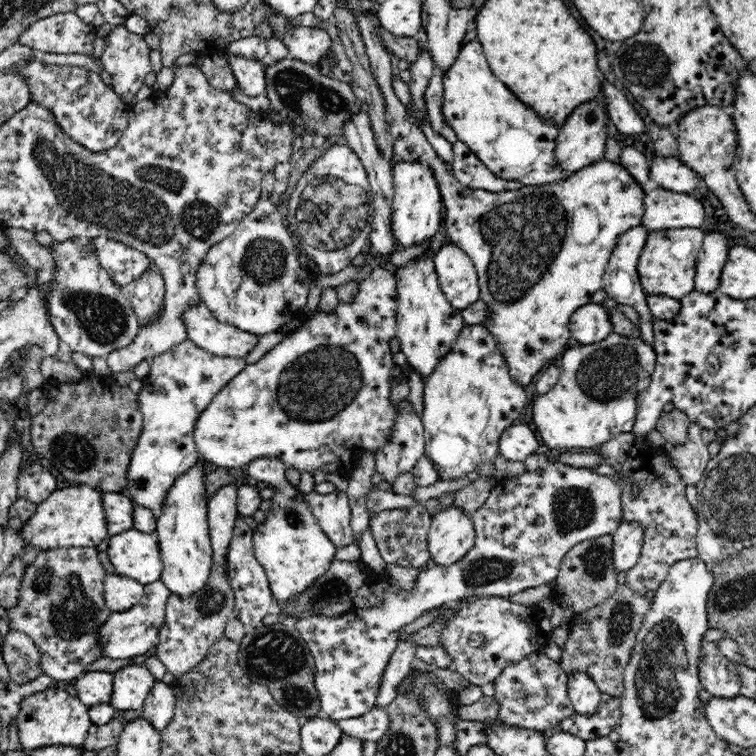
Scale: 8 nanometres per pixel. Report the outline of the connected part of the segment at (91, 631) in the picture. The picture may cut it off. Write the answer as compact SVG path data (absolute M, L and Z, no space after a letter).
M60 547L59 549L50 549L40 552L37 558L26 568L24 572L24 578L22 578L22 584L20 584L20 600L18 604L14 607L10 607L6 610L8 615L8 625L11 630L20 631L28 635L40 651L40 666L44 673L48 676L55 678L56 680L66 681L72 680L73 678L78 678L86 671L88 664L94 660L98 660L100 657L104 657L101 654L100 645L96 644L98 640L98 634L100 634L100 628L104 626L104 622L108 621L111 616L111 610L106 605L104 598L104 582L105 577L108 576L101 564L101 560L98 559L97 550L95 547Z

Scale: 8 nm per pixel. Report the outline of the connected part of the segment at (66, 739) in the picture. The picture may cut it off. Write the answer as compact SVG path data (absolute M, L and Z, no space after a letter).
M48 688L24 698L16 716L19 740L27 752L44 746L64 745L82 748L89 726L92 726L88 707L73 698L65 689Z

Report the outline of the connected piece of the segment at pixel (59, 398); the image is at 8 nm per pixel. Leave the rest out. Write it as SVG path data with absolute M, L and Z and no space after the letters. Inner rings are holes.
M44 382L41 388L47 400L42 412L31 418L31 441L40 458L46 458L72 485L85 484L101 493L120 493L126 488L127 469L143 424L137 394L127 386L105 386L94 382Z

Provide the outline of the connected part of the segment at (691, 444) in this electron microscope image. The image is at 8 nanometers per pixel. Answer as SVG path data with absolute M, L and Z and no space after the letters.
M691 422L687 439L679 445L674 445L674 449L668 454L686 486L699 485L708 460L712 458L700 434L702 428L695 422Z

